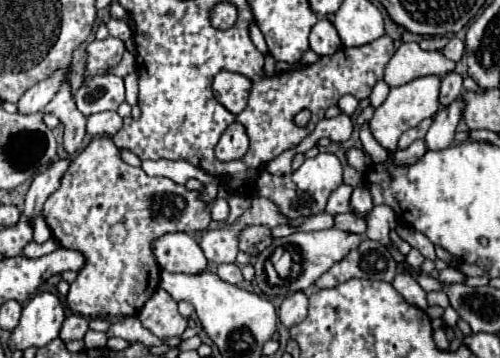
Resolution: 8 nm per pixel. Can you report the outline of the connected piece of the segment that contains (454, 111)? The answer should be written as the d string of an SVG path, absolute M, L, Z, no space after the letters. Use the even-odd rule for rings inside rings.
M457 99L455 103L451 103L447 109L441 109L433 117L433 125L425 135L425 147L429 151L441 151L453 143L455 127L461 119L461 113L463 113L463 103L461 99Z

